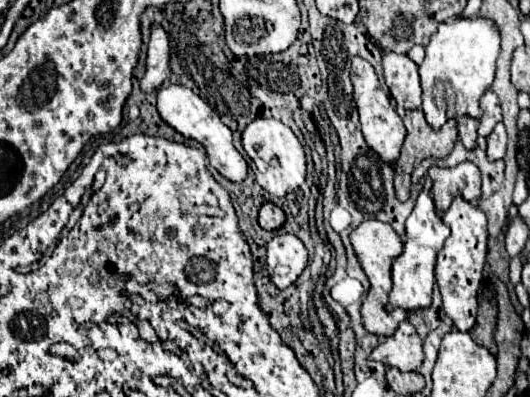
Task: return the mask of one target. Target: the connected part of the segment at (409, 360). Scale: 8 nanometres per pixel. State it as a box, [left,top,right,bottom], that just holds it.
[370,321,422,371]

